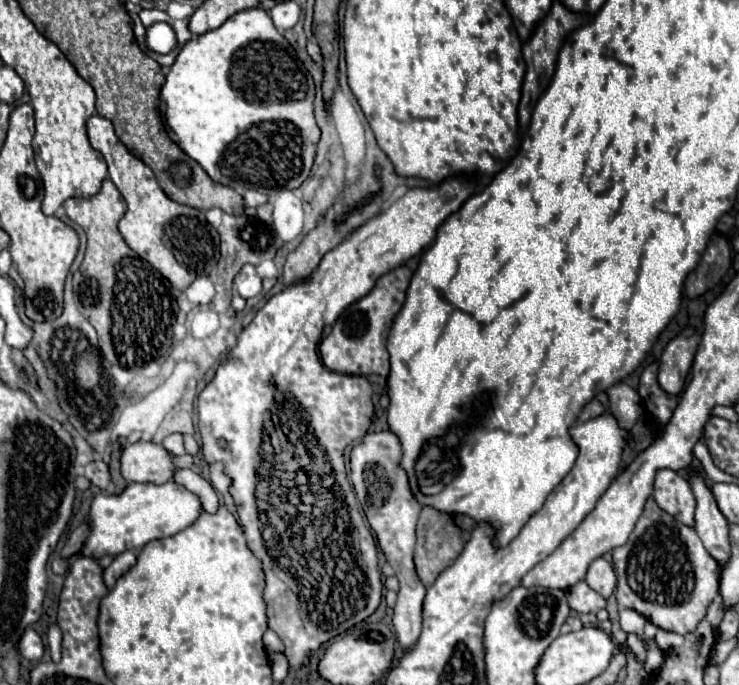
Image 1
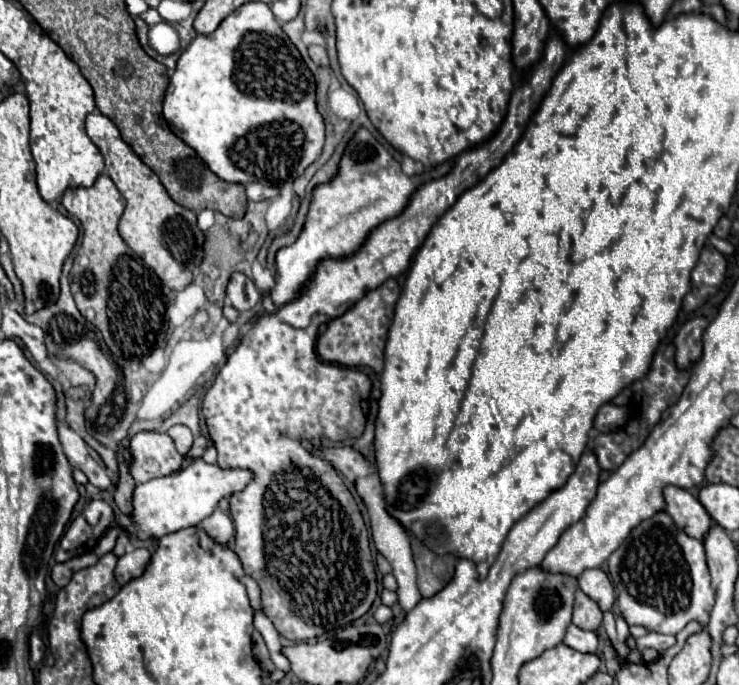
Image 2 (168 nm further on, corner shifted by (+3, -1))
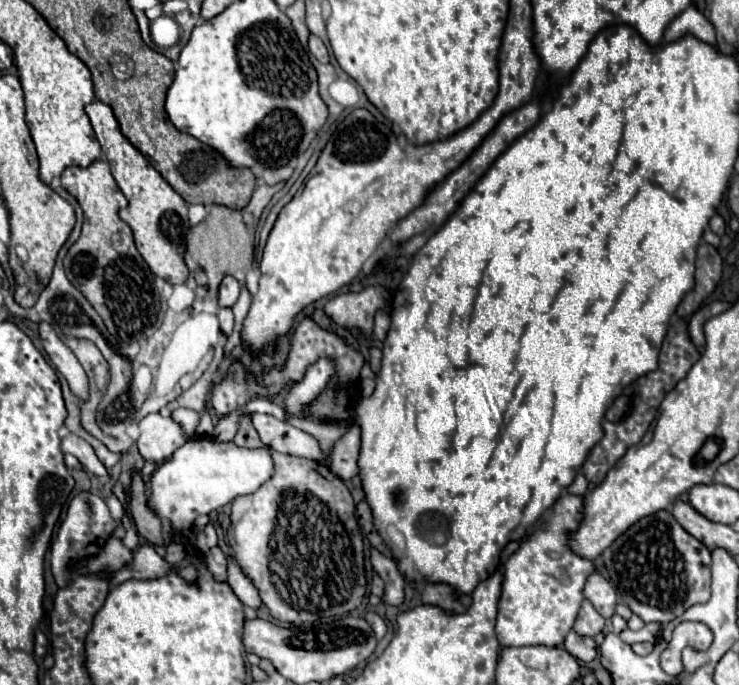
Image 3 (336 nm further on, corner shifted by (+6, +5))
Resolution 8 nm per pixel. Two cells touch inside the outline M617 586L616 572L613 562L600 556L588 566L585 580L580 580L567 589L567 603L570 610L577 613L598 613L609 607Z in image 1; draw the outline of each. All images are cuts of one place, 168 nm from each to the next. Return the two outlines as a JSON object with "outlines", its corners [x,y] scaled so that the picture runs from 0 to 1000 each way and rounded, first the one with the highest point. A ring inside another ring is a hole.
{"outlines":[[[[817,812],[802,816],[796,826],[792,847],[798,858],[812,866],[821,877],[825,877],[835,855],[829,820],[820,819]]],[[[785,847],[773,860],[767,860],[767,880],[771,891],[779,891],[785,896],[806,896],[824,886],[824,877],[798,858],[793,847]]]]}

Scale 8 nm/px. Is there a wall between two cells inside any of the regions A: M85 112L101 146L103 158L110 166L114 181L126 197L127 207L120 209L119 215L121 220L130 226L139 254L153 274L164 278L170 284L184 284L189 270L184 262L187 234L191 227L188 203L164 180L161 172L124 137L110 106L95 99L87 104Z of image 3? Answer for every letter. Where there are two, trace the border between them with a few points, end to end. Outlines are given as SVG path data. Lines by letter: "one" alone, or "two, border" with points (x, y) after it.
A: one

